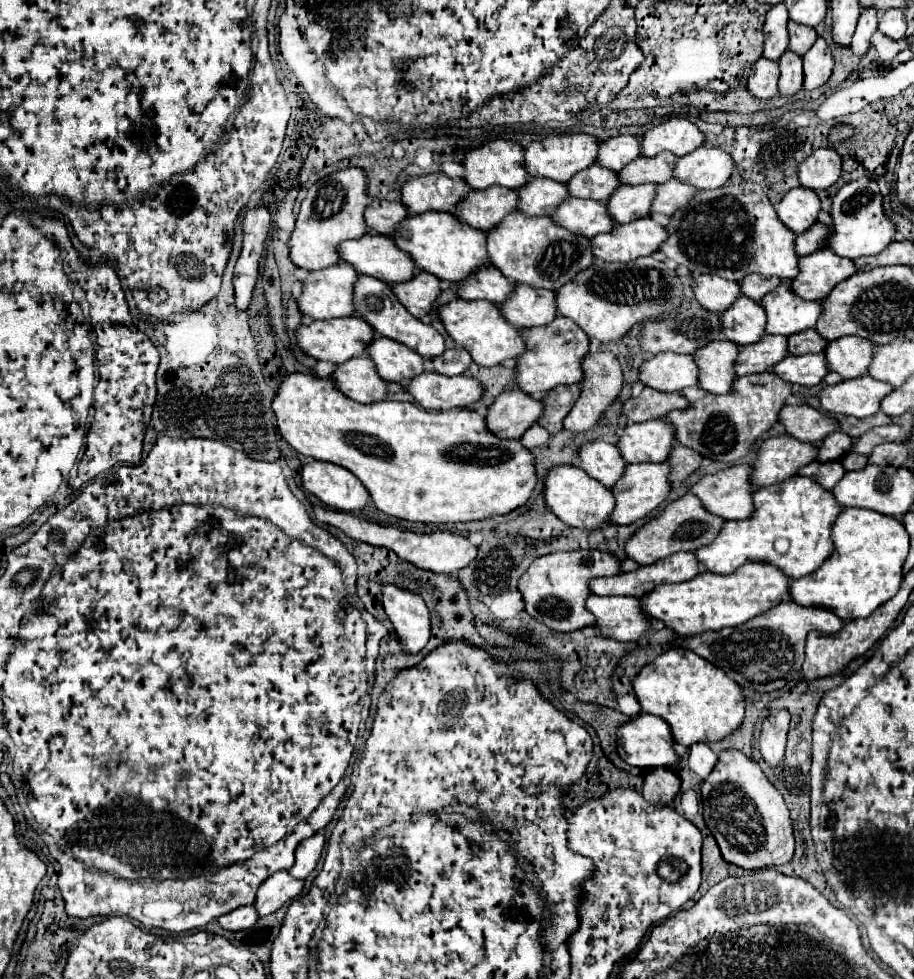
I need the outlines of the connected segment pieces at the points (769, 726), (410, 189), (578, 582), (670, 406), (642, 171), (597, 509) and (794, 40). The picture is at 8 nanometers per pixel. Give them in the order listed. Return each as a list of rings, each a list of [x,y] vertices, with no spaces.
[[[770,711],[760,733],[760,753],[770,767],[778,767],[784,761],[786,737],[788,737],[788,711]]]
[[[430,173],[424,177],[412,177],[402,187],[402,203],[408,207],[410,213],[426,213],[426,211],[456,211],[456,207],[464,201],[468,195],[468,185],[464,181],[456,183],[456,179],[444,175],[444,173]]]
[[[580,549],[580,551],[558,551],[532,561],[528,571],[520,577],[518,589],[526,603],[526,613],[536,621],[544,623],[552,631],[568,633],[584,627],[592,627],[592,613],[584,609],[584,601],[588,599],[588,583],[596,577],[612,577],[620,573],[622,561],[598,549]]]
[[[644,387],[638,397],[632,397],[624,403],[622,413],[632,423],[642,423],[648,419],[660,419],[668,415],[668,411],[688,407],[688,399],[680,393],[662,393],[652,391],[652,387]]]
[[[664,151],[652,159],[638,157],[628,167],[620,171],[620,179],[628,185],[640,185],[640,183],[666,183],[672,177],[672,169],[676,167],[676,155],[670,151]]]
[[[562,465],[562,467],[550,469],[546,477],[546,505],[566,525],[580,527],[584,531],[596,531],[596,529],[602,529],[606,523],[610,523],[612,507],[616,503],[612,499],[612,489],[592,479],[584,469]]]
[[[788,21],[788,31],[790,31],[790,51],[798,53],[798,55],[804,55],[812,43],[816,41],[818,33],[814,27],[810,25],[802,25],[802,23],[796,23],[796,21]]]

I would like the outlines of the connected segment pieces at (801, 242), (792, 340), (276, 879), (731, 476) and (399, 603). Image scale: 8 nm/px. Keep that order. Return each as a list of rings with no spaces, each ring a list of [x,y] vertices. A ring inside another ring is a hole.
[[[814,223],[808,231],[804,231],[804,233],[798,235],[796,253],[798,253],[800,257],[810,255],[810,253],[818,251],[818,249],[824,245],[824,239],[828,239],[828,225],[824,225],[824,223]]]
[[[808,329],[788,337],[788,351],[790,355],[804,355],[804,353],[824,353],[828,341],[816,331]]]
[[[280,871],[280,873],[268,877],[260,885],[258,895],[256,895],[254,907],[256,907],[258,915],[266,917],[266,915],[278,911],[286,901],[296,899],[302,893],[302,887],[304,887],[304,881],[294,879],[288,871]]]
[[[732,465],[724,471],[718,471],[716,475],[704,475],[690,491],[714,515],[720,515],[724,519],[748,519],[748,515],[752,515],[752,511],[756,509],[752,505],[752,493],[756,491],[756,487],[752,485],[750,475],[752,475],[750,465]]]
[[[384,583],[382,605],[392,621],[406,651],[420,651],[430,639],[430,615],[420,595],[396,585]]]

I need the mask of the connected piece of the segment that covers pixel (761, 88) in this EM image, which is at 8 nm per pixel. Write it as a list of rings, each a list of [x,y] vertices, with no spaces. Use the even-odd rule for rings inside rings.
[[[760,57],[748,75],[748,91],[758,99],[778,95],[778,61]]]

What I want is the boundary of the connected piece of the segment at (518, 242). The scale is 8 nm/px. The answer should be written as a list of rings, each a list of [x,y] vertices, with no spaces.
[[[514,211],[486,235],[488,257],[496,269],[500,269],[512,281],[550,291],[558,291],[562,283],[572,281],[576,273],[588,269],[596,259],[592,255],[592,245],[588,237],[574,237],[568,229],[560,227],[550,217],[528,217],[520,215],[520,211]]]

